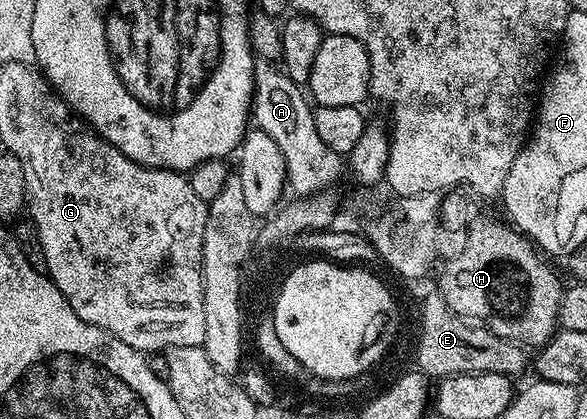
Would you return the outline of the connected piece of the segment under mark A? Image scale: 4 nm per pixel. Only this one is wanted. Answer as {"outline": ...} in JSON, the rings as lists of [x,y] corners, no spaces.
{"outline":[[[258,58],[254,62],[254,84],[252,86],[252,113],[251,118],[256,129],[265,132],[273,139],[281,154],[285,156],[287,183],[298,197],[310,197],[322,193],[327,186],[333,183],[341,172],[342,155],[333,152],[330,145],[323,141],[317,132],[314,111],[309,108],[308,99],[302,96],[300,85],[286,74],[286,71],[275,65],[270,59]]]}

